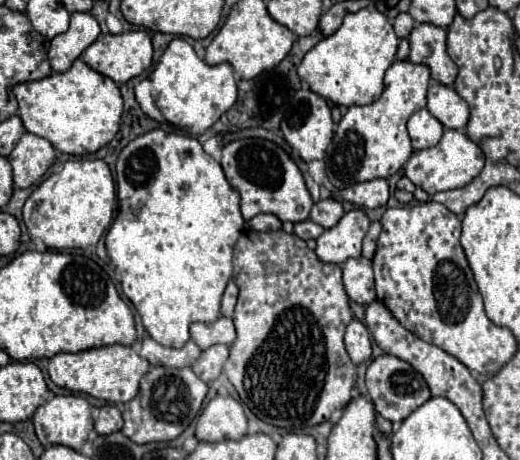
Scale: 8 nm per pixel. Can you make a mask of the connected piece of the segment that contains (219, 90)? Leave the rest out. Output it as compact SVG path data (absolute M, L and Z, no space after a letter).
M182 39L170 41L154 71L148 75L148 79L140 81L134 91L140 109L150 119L158 121L158 117L162 117L164 121L186 129L190 135L202 135L206 129L210 129L234 105L238 97L232 67L228 63L212 67L206 65L196 55L194 47Z

